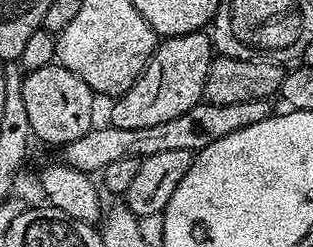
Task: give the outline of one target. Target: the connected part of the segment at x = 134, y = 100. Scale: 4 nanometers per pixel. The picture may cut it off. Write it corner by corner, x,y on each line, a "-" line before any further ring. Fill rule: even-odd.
195,31
185,35
169,35
157,46
143,73
136,78
134,85
126,94
119,96
112,107
111,126
118,129
147,129
150,125
159,125
162,121
170,121
186,113
195,103
204,99
206,73
214,58
214,48
211,34

